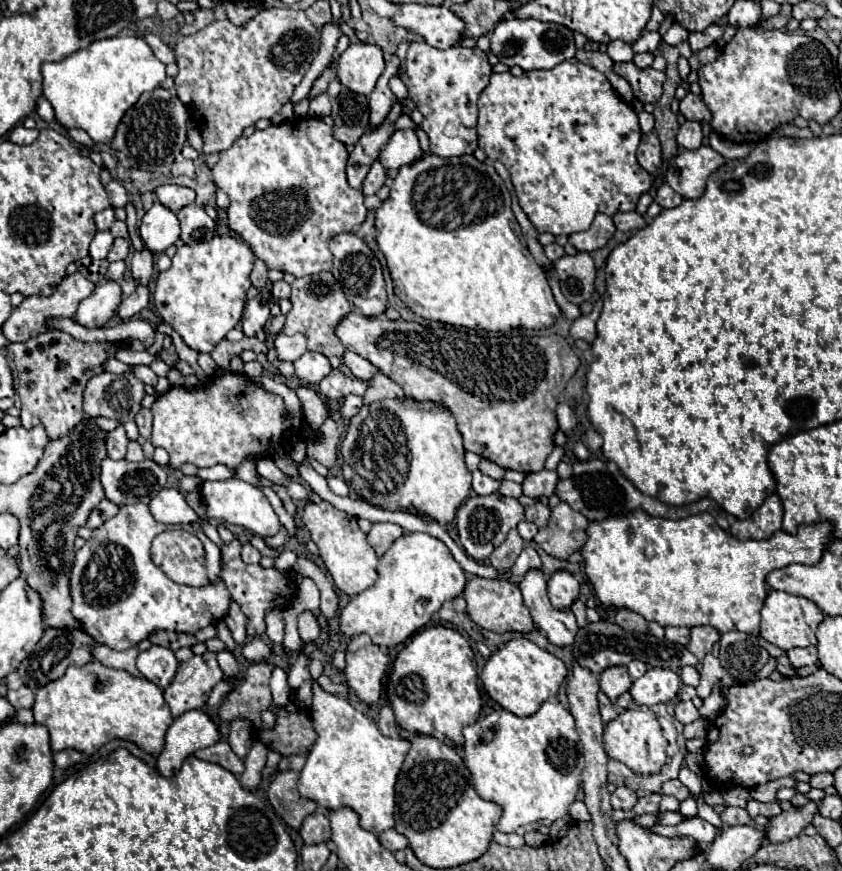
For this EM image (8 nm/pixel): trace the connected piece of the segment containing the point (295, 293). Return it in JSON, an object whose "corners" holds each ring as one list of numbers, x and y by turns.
{"corners":[[316,273,316,275,306,275,300,277,292,283,292,295,290,295,292,309,286,315,286,323,282,333,294,335,302,333,308,339,308,349,324,353,326,357,338,355,342,357,344,345,340,339,334,335,334,327,340,323,340,319,352,311,352,303,346,299,342,287,334,281,332,273]]}

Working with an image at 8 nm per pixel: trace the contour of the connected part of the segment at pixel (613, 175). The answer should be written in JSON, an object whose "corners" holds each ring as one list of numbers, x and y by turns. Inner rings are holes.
{"corners":[[576,57,572,61,564,61,564,63,556,65,554,69,548,69,548,71,524,71,520,77,514,77,512,73,492,73,490,83,482,89,482,93,478,97,478,109,480,109,478,127,476,127,478,129,478,147,486,153,486,157,490,161,500,161,510,171,512,185,516,189,520,207,524,209,524,213,528,215,528,219,532,221,532,225,536,227,538,233,570,235,576,231,586,231,590,227,592,219,596,217,596,213,614,215,618,211,634,211,640,195,646,193,652,185,650,175,636,161,636,147,638,147,640,137,642,137,640,125,638,125,638,115,634,113,634,109,628,103,624,103,618,97,618,93,612,89,610,81,604,77,604,73,596,71,594,67,580,63]]}

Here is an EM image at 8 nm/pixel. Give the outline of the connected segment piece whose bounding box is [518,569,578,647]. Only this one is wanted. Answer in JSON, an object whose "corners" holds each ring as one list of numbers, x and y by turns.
{"corners":[[530,569,518,587,536,627,548,637,548,641,556,647,570,647,578,629,576,617,572,611,562,613,550,605,544,573,540,569]]}

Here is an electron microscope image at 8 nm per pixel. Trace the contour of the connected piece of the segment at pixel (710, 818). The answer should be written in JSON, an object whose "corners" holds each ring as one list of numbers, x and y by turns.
{"corners":[[698,795,696,797,696,803,698,803,698,815,702,817,702,819,706,819,710,825,714,825,716,829,724,829,724,823,722,823,722,819,714,813,714,809,712,807,708,807,706,803,704,803,704,799,702,799,702,795]]}

